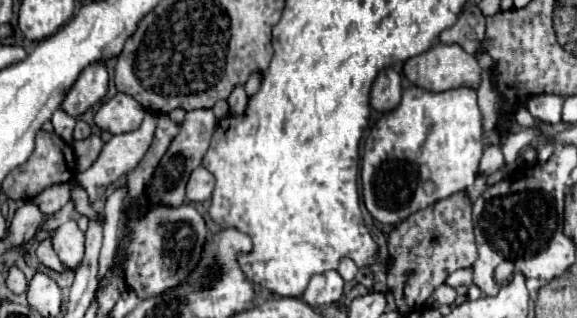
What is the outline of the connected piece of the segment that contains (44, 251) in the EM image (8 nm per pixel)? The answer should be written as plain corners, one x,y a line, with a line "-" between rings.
52,238
42,240
40,246
38,246
38,250
36,250
36,254
38,254
38,260
40,260
44,266
48,266
48,268
52,268
52,270
58,270
58,272
64,270
62,262
58,260
58,256
56,256
56,252
54,252
54,248
52,248

